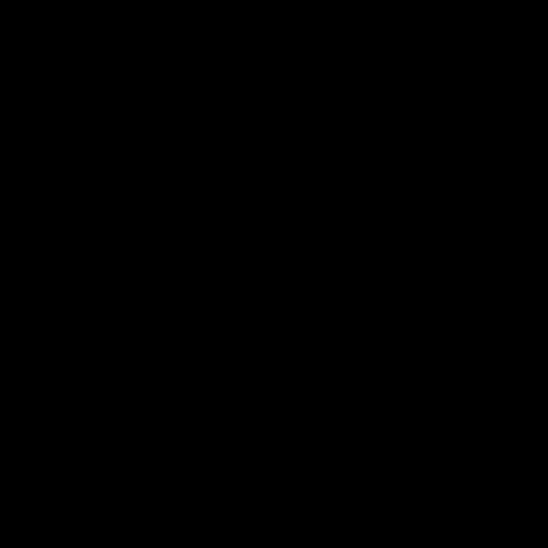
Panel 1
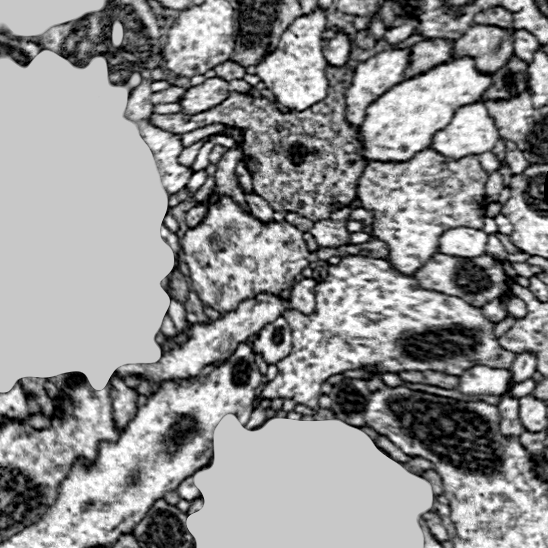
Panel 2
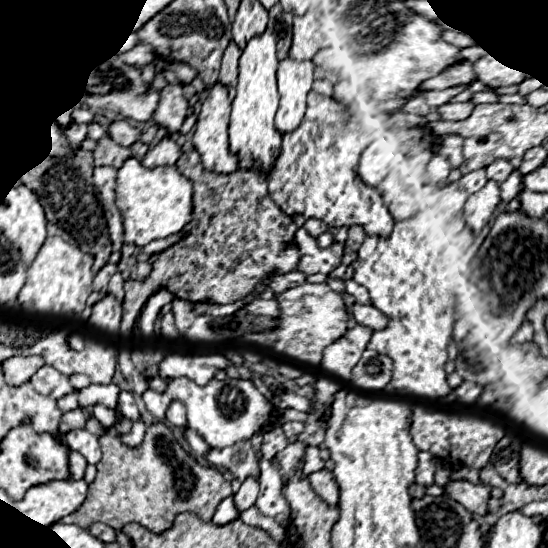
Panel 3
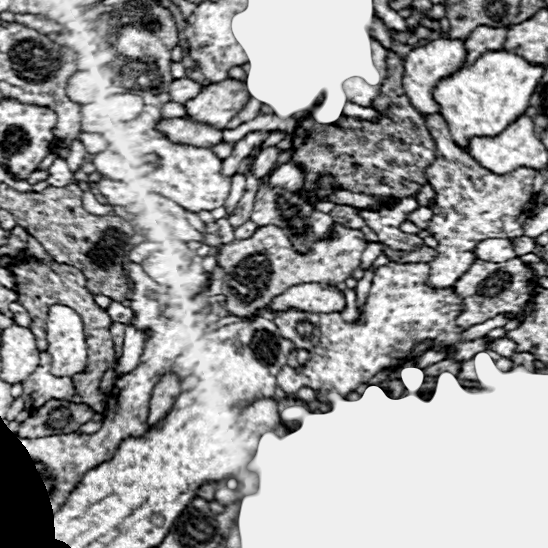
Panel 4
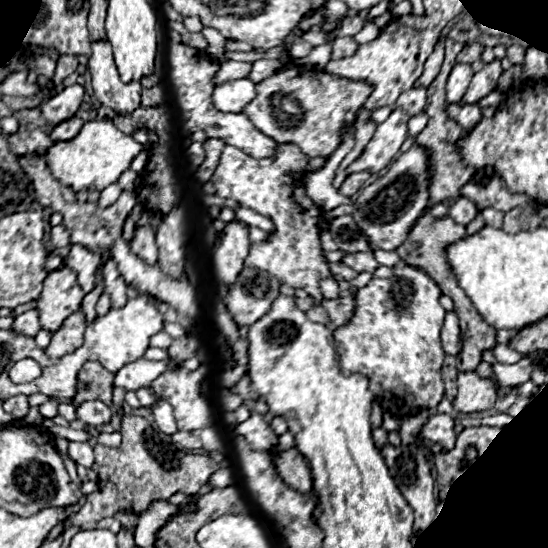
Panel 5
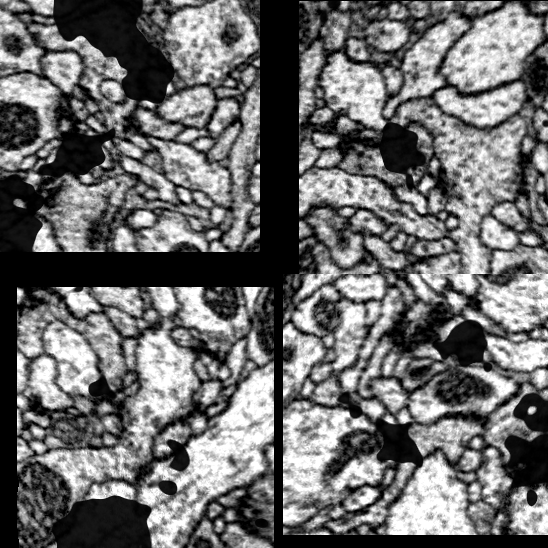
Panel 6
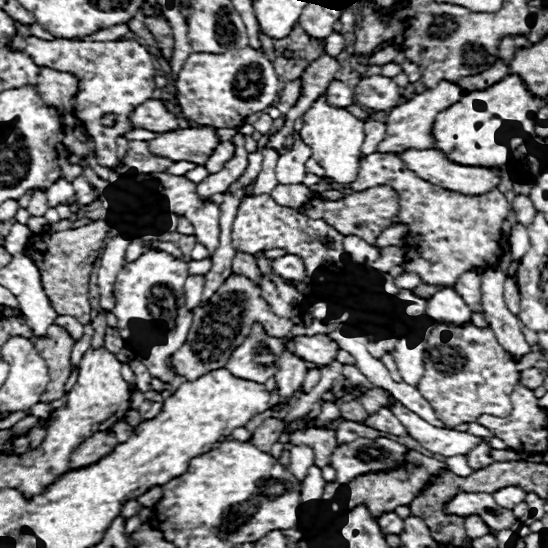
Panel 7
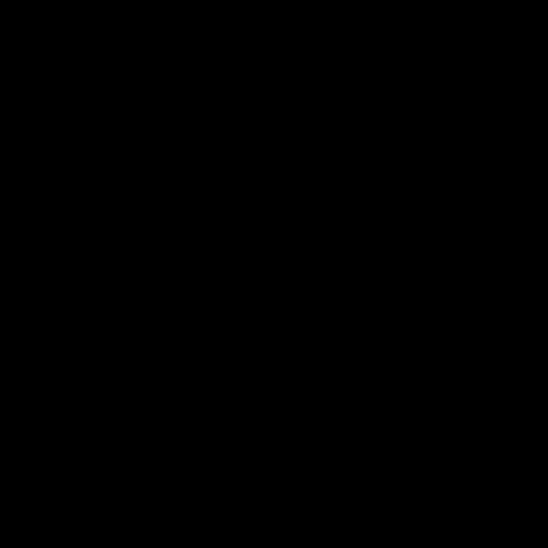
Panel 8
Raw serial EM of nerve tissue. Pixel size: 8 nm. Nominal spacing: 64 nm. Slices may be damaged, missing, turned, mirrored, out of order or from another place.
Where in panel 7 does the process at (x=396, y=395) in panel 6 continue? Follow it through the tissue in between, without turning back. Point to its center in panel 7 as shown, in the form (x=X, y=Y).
(x=322, y=441)

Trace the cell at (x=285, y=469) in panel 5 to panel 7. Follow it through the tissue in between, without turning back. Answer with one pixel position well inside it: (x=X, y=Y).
(x=93, y=449)

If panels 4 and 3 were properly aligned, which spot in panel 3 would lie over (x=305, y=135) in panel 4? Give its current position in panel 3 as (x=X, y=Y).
(x=181, y=279)

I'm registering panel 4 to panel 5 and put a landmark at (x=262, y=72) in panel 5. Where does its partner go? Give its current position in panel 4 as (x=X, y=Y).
(x=522, y=260)

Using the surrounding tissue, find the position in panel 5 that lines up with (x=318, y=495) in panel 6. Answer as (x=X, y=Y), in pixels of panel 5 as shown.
(x=431, y=365)

